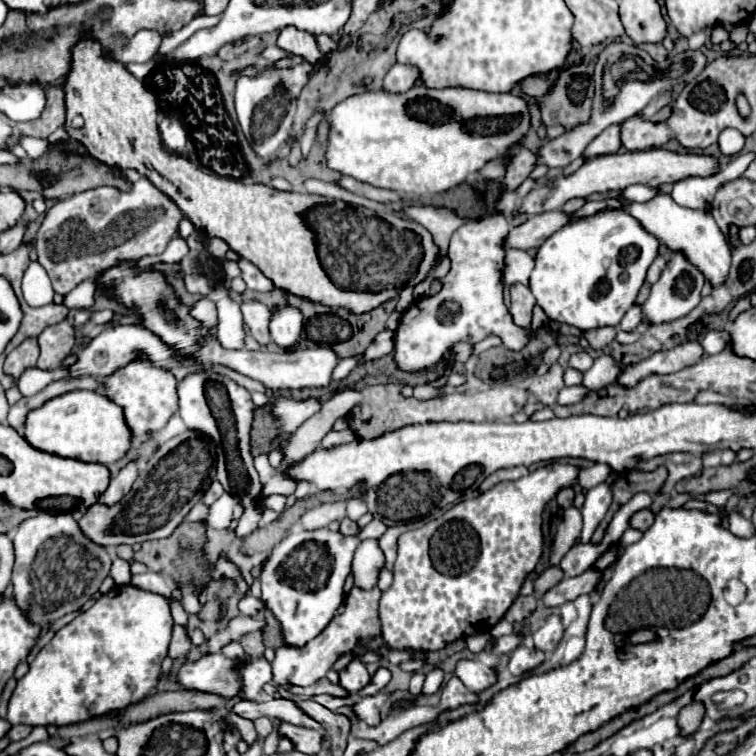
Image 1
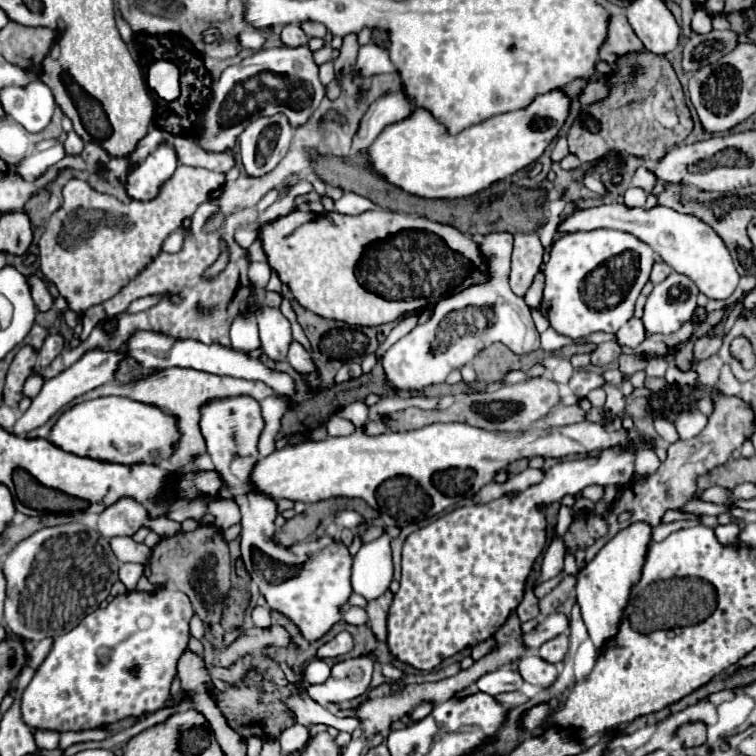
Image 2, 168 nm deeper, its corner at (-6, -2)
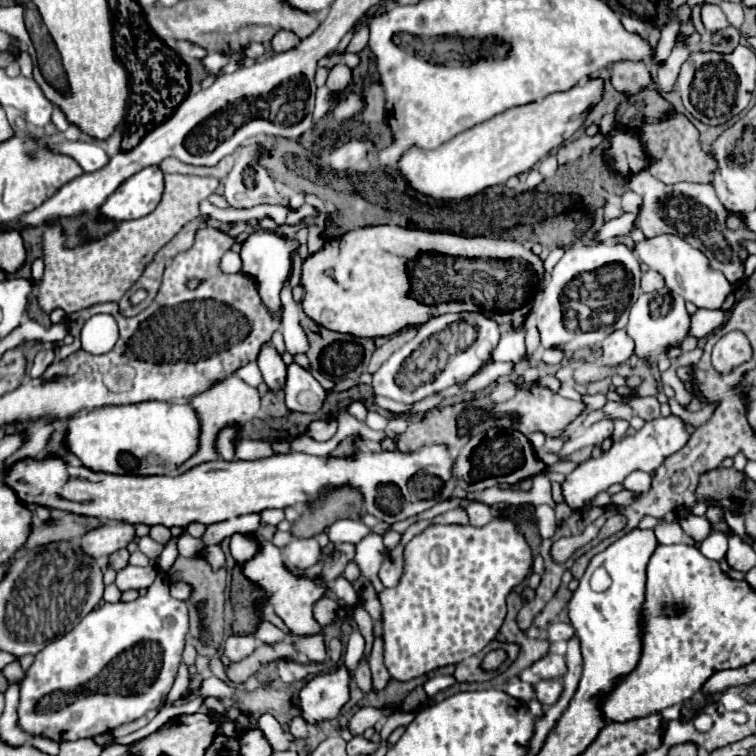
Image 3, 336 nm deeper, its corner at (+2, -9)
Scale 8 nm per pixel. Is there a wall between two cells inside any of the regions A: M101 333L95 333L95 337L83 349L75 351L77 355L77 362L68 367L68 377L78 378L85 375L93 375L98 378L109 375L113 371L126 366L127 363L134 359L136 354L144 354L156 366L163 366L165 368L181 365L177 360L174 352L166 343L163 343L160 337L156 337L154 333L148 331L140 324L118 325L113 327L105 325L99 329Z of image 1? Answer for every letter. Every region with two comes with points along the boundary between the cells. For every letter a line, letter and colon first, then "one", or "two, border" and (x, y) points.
A: one

